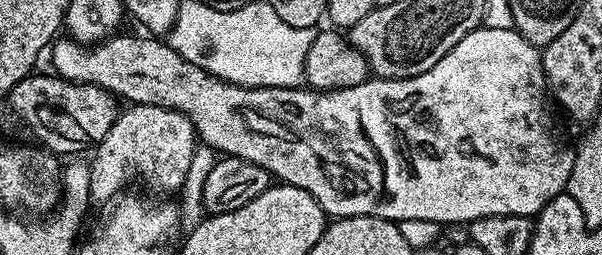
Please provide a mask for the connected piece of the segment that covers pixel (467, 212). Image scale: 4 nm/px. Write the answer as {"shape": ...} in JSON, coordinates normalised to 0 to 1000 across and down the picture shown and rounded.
{"shape":[[[799,102],[786,118],[781,133],[774,133],[774,149],[767,149],[767,165],[761,165],[761,180],[754,180],[754,196],[748,196],[748,212],[741,212],[741,227],[734,227],[734,243],[728,243],[721,259],[714,259],[714,275],[708,275],[693,298],[681,306],[668,306],[666,314],[635,314],[630,306],[613,306],[608,322],[601,322],[595,337],[581,337],[580,345],[563,345],[561,353],[548,353],[547,361],[535,361],[520,353],[510,337],[493,337],[488,345],[404,345],[394,329],[384,329],[374,314],[364,314],[359,298],[350,298],[342,275],[336,275],[329,259],[322,259],[322,243],[309,243],[309,227],[302,227],[302,212],[296,212],[284,188],[271,153],[261,149],[252,133],[231,133],[233,141],[199,141],[201,133],[189,133],[176,157],[168,157],[166,169],[156,176],[131,173],[130,161],[118,149],[100,149],[85,176],[83,220],[86,204],[86,251],[91,294],[100,298],[106,314],[115,314],[125,329],[154,329],[164,345],[173,345],[176,357],[186,365],[188,376],[198,384],[206,400],[218,400],[219,408],[248,408],[249,416],[269,416],[271,424],[287,424],[302,447],[309,447],[309,463],[316,463],[316,478],[326,502],[326,529],[344,576],[355,584],[362,604],[372,612],[394,612],[409,635],[422,635],[422,651],[435,651],[435,667],[442,667],[460,710],[480,722],[482,729],[495,729],[502,745],[508,745],[508,761],[515,761],[528,808],[535,808],[540,851],[563,855],[568,847],[626,847],[628,855],[641,855],[643,863],[668,867],[671,859],[706,859],[713,871],[728,875],[733,886],[743,878],[766,878],[776,886],[784,867],[794,855],[814,855],[816,847],[880,847],[890,851],[909,800],[919,796],[925,776],[929,753],[935,757],[947,714],[947,682],[953,667],[953,635],[957,631],[957,580],[952,569],[944,569],[937,553],[937,533],[930,522],[930,502],[924,490],[924,471],[917,459],[917,439],[910,427],[914,412],[914,349],[910,341],[910,310],[904,302],[904,224],[899,192],[892,176],[874,165],[874,149],[867,149],[867,133],[859,125],[855,106],[847,110],[812,110]]]}

